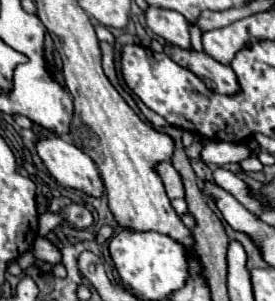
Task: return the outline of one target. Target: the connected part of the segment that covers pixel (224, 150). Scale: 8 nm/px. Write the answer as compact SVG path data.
M203 141L201 147L201 159L205 163L225 165L225 163L241 163L243 159L257 157L255 151L251 151L247 145L233 145L223 141Z

